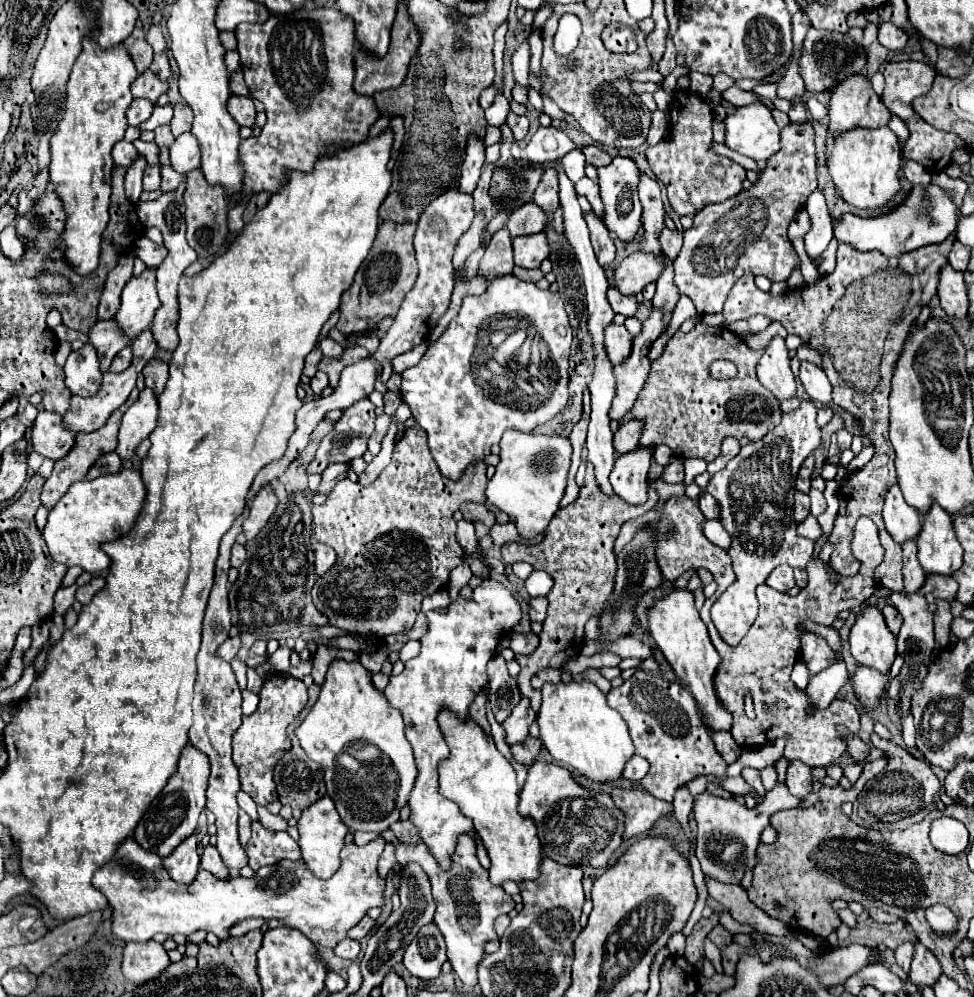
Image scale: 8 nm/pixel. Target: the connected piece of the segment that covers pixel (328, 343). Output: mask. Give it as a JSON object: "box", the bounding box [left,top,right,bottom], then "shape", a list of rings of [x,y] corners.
{"box":[320,336,344,358],"shape":[[[330,336],[320,340],[320,350],[322,350],[324,356],[332,356],[332,358],[340,358],[342,352],[344,352],[344,348],[340,344],[336,344]]]}

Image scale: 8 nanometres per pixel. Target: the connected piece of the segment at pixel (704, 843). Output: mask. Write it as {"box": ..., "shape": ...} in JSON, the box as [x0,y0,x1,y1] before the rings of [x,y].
{"box":[694,782,802,884],"shape":[[[786,782],[776,784],[762,804],[746,808],[736,800],[726,800],[710,792],[702,792],[694,798],[694,820],[698,826],[696,856],[702,864],[702,872],[726,884],[740,884],[746,868],[756,866],[756,848],[760,844],[760,832],[770,824],[770,816],[784,808],[796,808],[802,800],[788,792]]]}

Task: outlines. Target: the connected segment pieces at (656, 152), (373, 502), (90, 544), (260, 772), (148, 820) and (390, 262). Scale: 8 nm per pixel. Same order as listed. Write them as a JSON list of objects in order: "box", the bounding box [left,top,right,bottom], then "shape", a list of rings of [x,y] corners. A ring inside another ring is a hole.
[{"box":[646,90,746,216],"shape":[[[676,90],[670,104],[672,130],[666,139],[646,150],[651,170],[668,190],[668,200],[678,216],[694,216],[706,204],[724,202],[726,198],[742,190],[746,170],[730,158],[710,152],[712,144],[712,110],[708,104],[688,94],[688,90]]]},{"box":[312,426,487,638],"shape":[[[412,426],[396,442],[392,462],[370,486],[362,486],[350,478],[340,480],[326,502],[312,508],[312,530],[316,540],[332,546],[338,554],[332,570],[328,570],[324,578],[318,578],[312,588],[314,606],[328,616],[332,626],[344,630],[372,632],[376,638],[410,632],[420,612],[422,598],[442,590],[448,584],[450,570],[464,560],[464,550],[456,542],[456,522],[452,514],[462,502],[485,504],[486,471],[487,465],[482,460],[474,460],[468,464],[460,480],[444,478],[428,450],[424,428]]]},{"box":[42,470,146,572],"shape":[[[120,470],[96,480],[80,480],[70,486],[64,498],[50,510],[42,536],[50,556],[64,566],[80,566],[86,572],[100,572],[110,566],[110,558],[100,550],[100,544],[114,540],[132,528],[146,496],[144,482],[138,470]]]},{"box":[232,672,308,806],"shape":[[[274,672],[262,684],[260,704],[256,712],[250,716],[244,716],[242,726],[234,734],[234,740],[232,740],[234,756],[232,758],[236,766],[240,768],[242,790],[248,792],[258,806],[268,806],[270,802],[278,800],[272,770],[276,762],[290,750],[290,738],[286,736],[286,726],[294,722],[294,718],[302,712],[306,702],[308,702],[308,692],[302,680]]]},{"box":[134,744,210,856],"shape":[[[188,744],[182,750],[178,772],[168,780],[166,788],[154,798],[152,806],[146,810],[144,818],[134,830],[134,840],[148,852],[158,856],[168,856],[184,838],[188,838],[198,822],[200,812],[206,808],[206,788],[210,774],[210,758],[196,746]]]},{"box":[336,222,418,334],"shape":[[[380,222],[376,242],[368,254],[368,258],[362,262],[360,270],[356,272],[354,284],[344,294],[344,304],[340,306],[340,320],[336,328],[344,334],[356,334],[372,330],[380,320],[394,318],[396,310],[402,302],[402,298],[408,294],[408,290],[414,286],[418,276],[416,266],[416,254],[412,246],[412,234],[416,230],[416,224],[396,224],[396,222]]]}]

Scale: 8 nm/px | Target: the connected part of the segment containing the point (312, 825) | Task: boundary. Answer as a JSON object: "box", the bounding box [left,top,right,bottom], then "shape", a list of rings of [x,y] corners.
{"box":[298,796,348,880],"shape":[[[324,796],[320,798],[320,802],[314,802],[312,806],[308,806],[302,812],[302,818],[298,820],[298,832],[300,832],[298,846],[302,850],[302,860],[308,866],[308,870],[316,878],[322,878],[322,880],[330,878],[334,870],[340,866],[340,850],[344,846],[344,836],[348,834],[348,828],[340,820],[334,808],[334,802],[328,796]]]}

